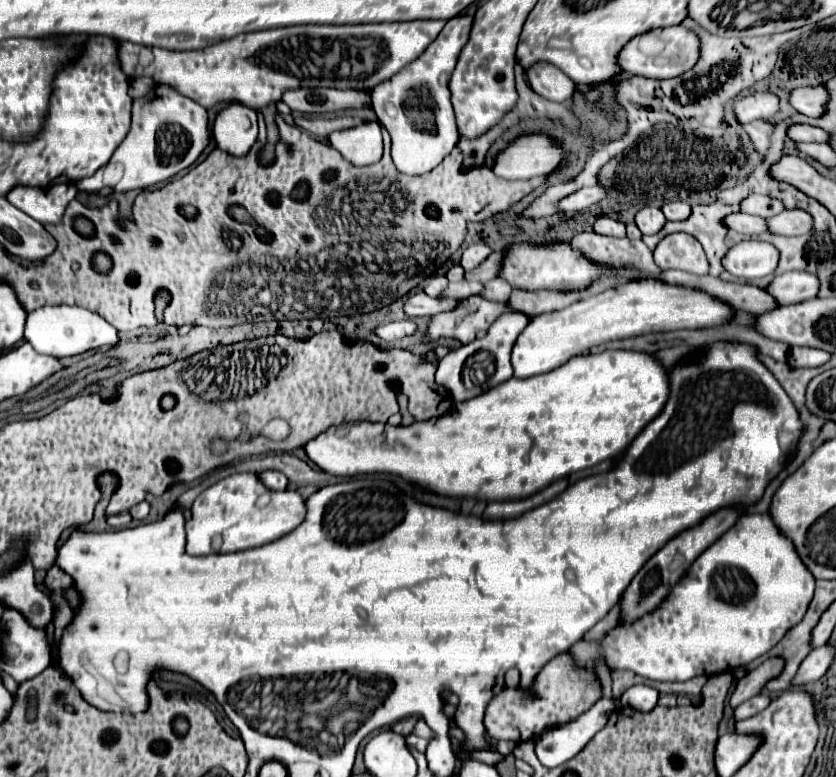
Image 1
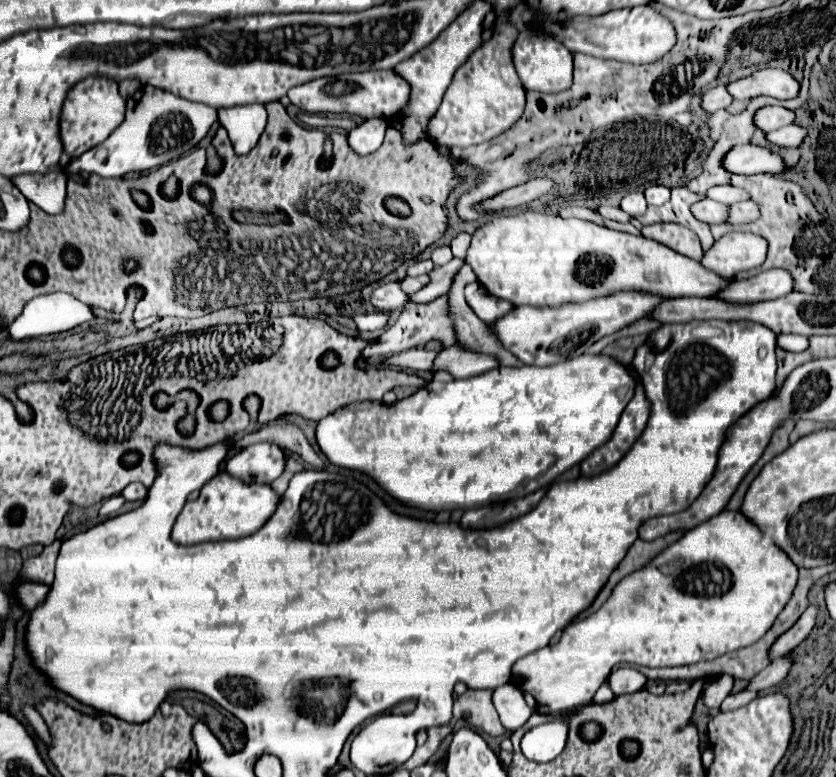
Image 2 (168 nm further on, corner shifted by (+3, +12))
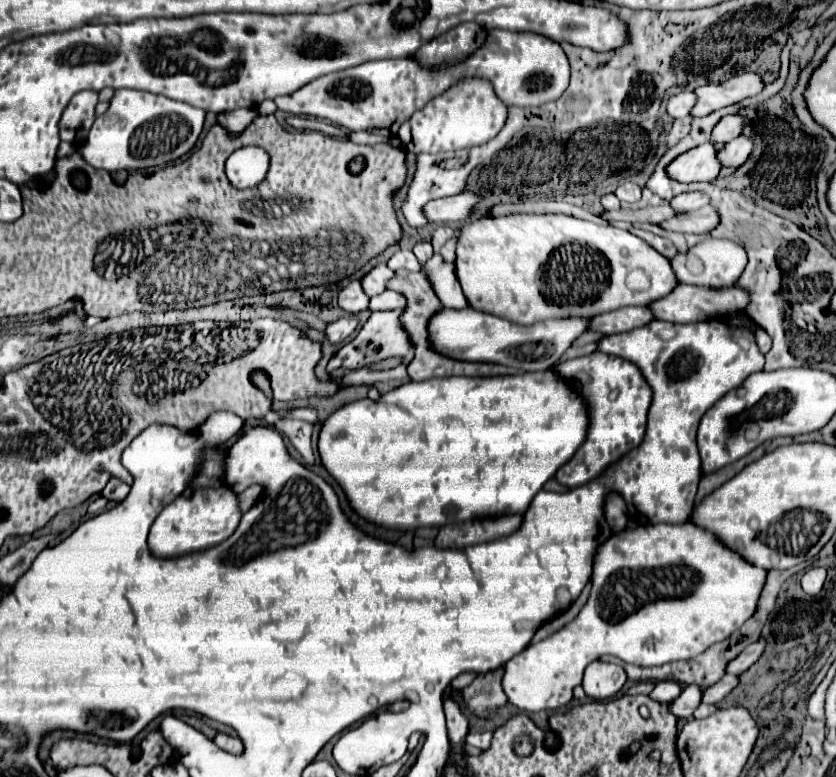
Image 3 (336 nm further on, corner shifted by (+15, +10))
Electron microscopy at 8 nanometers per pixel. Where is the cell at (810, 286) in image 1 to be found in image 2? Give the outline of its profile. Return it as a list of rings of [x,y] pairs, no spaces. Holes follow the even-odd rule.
[[[774,268],[746,280],[732,280],[714,298],[736,304],[756,304],[786,296],[788,292],[792,292],[792,276],[782,268]]]

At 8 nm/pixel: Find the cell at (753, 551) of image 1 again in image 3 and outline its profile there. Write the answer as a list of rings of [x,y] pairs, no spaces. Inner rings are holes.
[[[694,522],[648,524],[636,530],[622,530],[614,534],[606,546],[600,546],[592,572],[592,592],[580,614],[550,638],[530,644],[504,666],[504,694],[510,704],[524,712],[556,710],[572,700],[572,690],[582,684],[586,666],[602,656],[616,656],[636,666],[662,666],[690,660],[708,646],[730,638],[732,632],[740,630],[740,626],[752,618],[766,576],[768,570],[746,562],[738,552],[730,550],[712,532]]]

